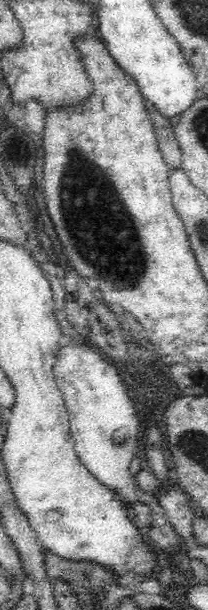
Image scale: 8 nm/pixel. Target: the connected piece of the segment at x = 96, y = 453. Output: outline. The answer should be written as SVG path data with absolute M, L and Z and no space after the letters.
M83 338L60 344L52 358L52 372L68 411L68 422L77 456L102 484L111 488L116 495L121 494L124 503L133 503L137 498L135 482L131 478L129 468L135 455L135 448L138 446L136 435L139 422L135 413L135 404L129 396L125 381L121 379L119 371L109 364L107 357L101 355L95 347L85 343Z

